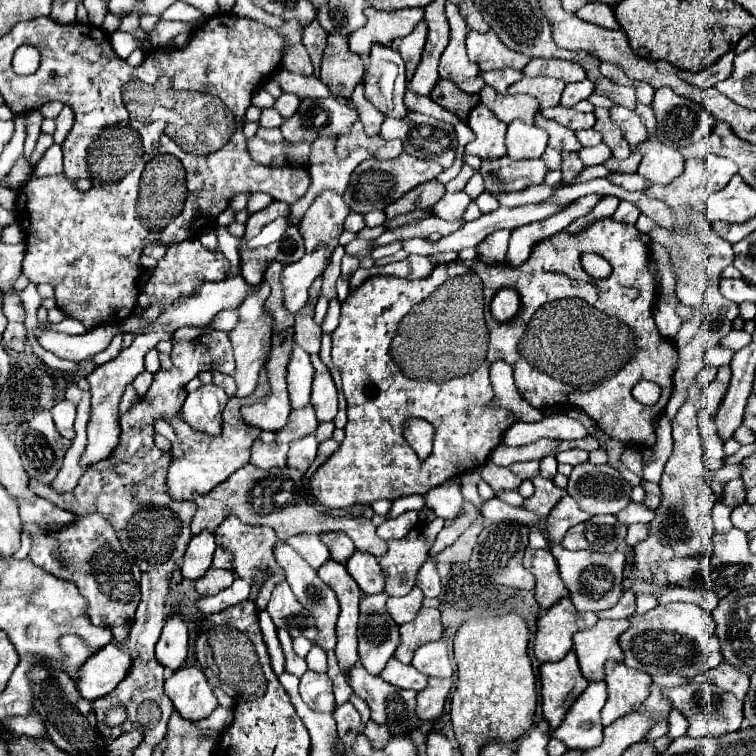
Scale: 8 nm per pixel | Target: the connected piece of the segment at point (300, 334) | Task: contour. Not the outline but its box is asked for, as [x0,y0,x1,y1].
[293,277,321,353]

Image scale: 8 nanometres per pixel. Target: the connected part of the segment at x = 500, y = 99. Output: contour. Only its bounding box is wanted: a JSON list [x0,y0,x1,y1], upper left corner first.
[479,87,539,123]

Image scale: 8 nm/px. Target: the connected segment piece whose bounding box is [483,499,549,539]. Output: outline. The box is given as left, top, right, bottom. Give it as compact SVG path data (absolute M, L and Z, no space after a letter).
M489 499L483 503L483 517L487 523L497 523L497 521L517 521L527 527L537 527L545 539L549 539L547 533L547 521L545 517L539 517L537 513L523 509L523 507L511 507L503 503L501 499Z

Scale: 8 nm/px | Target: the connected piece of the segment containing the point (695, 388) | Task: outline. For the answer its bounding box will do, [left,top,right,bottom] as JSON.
[633,379,715,579]

